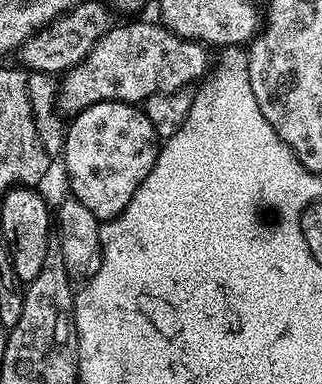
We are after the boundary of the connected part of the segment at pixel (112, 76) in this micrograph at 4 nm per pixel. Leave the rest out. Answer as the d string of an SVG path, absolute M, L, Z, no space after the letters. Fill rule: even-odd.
M133 19L130 25L118 24L109 30L109 33L79 63L68 73L60 78L57 91L56 108L68 115L76 115L91 107L95 103L104 101L127 101L130 103L143 103L151 95L156 93L177 93L179 90L192 86L196 77L204 78L211 69L210 50L199 41L188 41L179 35L175 35L170 29L160 23L152 25L145 19Z

